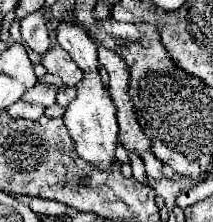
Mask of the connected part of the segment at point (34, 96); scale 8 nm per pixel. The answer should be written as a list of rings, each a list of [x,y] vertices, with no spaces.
[[[36,83],[34,87],[30,87],[24,95],[22,101],[28,105],[42,105],[42,107],[50,107],[56,103],[56,87],[54,85],[46,85],[46,83]]]

